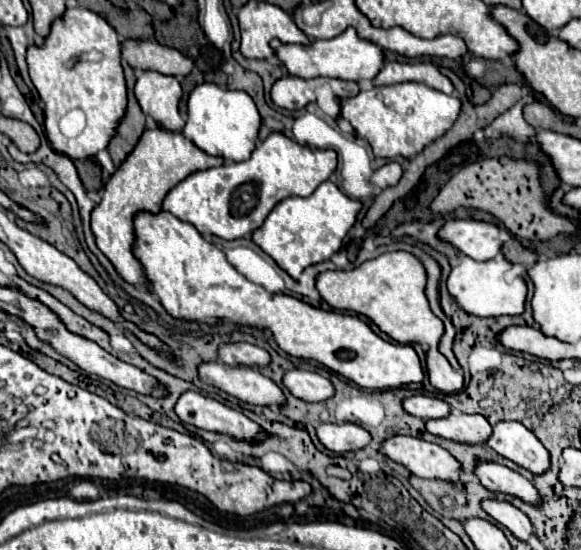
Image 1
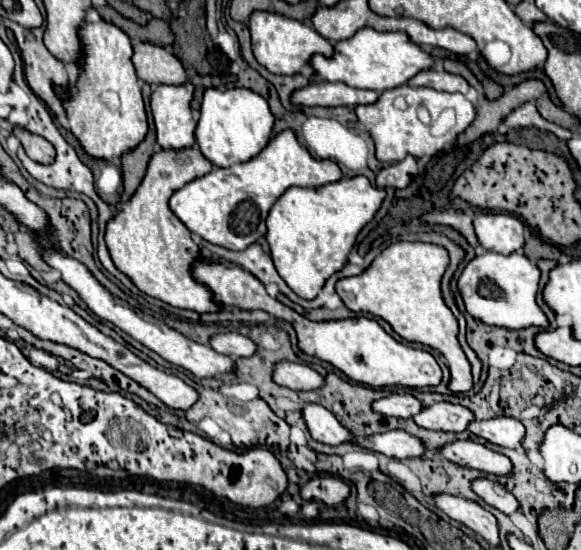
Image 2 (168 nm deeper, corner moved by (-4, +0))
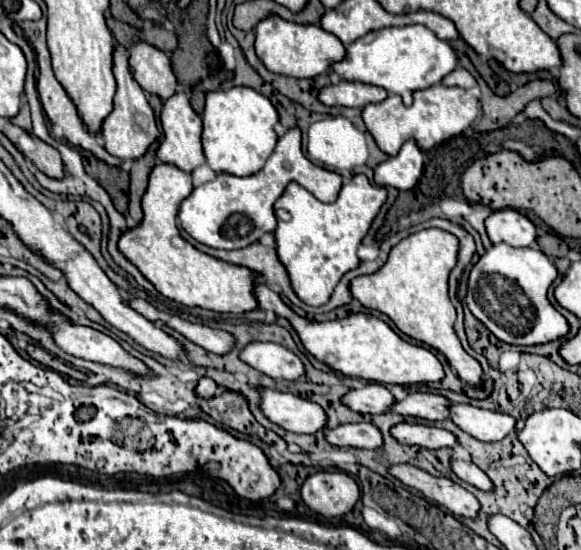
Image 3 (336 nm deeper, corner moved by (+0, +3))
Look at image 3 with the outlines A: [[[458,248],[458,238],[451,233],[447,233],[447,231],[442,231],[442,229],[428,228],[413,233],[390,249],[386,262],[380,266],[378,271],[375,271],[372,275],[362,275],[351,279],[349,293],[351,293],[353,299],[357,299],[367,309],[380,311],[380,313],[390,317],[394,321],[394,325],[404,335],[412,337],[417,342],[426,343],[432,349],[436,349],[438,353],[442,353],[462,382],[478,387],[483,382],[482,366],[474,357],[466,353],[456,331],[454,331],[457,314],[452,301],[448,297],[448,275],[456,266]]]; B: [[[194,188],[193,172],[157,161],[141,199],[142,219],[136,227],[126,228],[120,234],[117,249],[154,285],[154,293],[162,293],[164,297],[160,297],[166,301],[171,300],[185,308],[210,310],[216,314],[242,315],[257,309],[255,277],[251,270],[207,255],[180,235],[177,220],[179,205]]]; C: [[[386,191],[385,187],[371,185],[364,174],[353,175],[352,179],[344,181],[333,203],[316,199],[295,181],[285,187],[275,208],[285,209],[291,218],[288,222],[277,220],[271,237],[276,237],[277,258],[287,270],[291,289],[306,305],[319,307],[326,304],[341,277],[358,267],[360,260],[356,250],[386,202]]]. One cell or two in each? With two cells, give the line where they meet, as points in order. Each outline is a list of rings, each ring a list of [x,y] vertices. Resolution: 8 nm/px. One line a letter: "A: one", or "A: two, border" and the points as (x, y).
A: one
B: one
C: one

